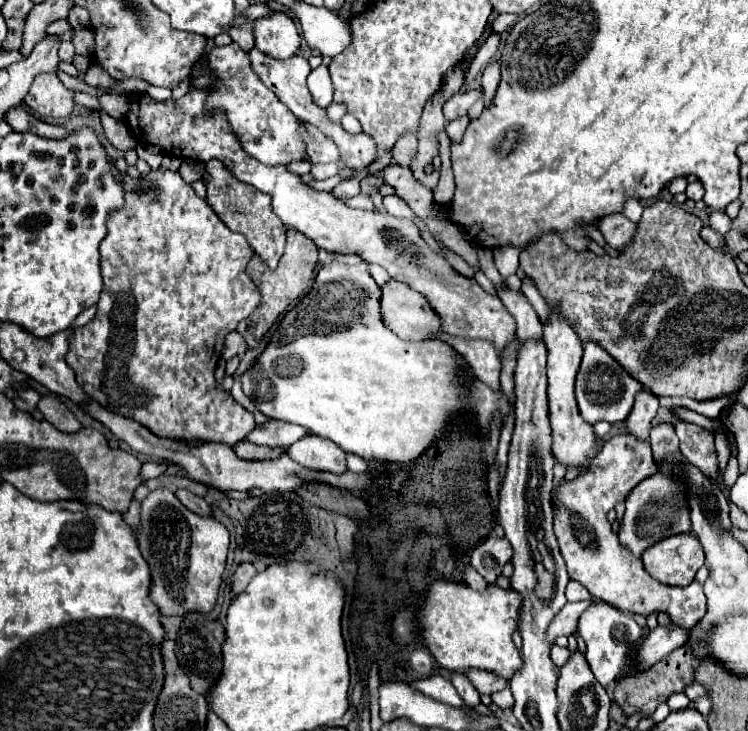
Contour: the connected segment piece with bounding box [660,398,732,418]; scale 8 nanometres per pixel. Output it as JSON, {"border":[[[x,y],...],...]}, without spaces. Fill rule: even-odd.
{"border":[[[660,398],[662,404],[660,406],[668,406],[668,404],[678,404],[678,406],[686,406],[690,410],[696,410],[704,416],[710,416],[710,418],[718,418],[720,412],[732,402],[730,398],[716,398],[716,400],[710,400],[710,402],[696,402],[692,398]]]}

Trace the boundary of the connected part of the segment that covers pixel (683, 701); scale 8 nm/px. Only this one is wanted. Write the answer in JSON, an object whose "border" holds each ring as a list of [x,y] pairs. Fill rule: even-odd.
{"border":[[[682,692],[682,694],[672,694],[672,696],[668,698],[668,706],[670,706],[672,712],[676,712],[676,710],[686,710],[686,708],[690,708],[690,700],[686,698],[684,692]]]}

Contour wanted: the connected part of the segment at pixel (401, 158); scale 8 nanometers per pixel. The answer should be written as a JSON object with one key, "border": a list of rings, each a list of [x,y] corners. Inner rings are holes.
{"border":[[[412,134],[400,138],[400,140],[396,142],[394,150],[392,150],[392,158],[394,158],[400,166],[410,166],[412,160],[414,160],[414,156],[416,156],[416,144],[418,144],[418,140],[416,140],[416,136],[412,136]]]}

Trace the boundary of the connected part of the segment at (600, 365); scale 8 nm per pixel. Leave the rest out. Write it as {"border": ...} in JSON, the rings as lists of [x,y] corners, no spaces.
{"border":[[[596,342],[584,344],[584,356],[576,376],[576,400],[578,400],[580,414],[586,422],[596,424],[598,420],[606,420],[610,424],[616,424],[626,420],[628,412],[634,406],[636,394],[642,390],[644,386],[638,380],[634,380],[612,356],[608,356],[608,352],[600,348],[600,344]]]}

